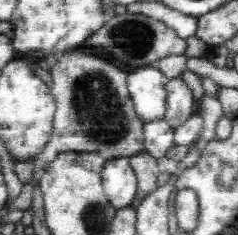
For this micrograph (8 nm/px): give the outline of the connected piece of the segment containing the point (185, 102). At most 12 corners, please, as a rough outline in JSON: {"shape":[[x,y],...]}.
{"shape":[[182,76],[168,80],[164,119],[176,128],[192,115]]}

